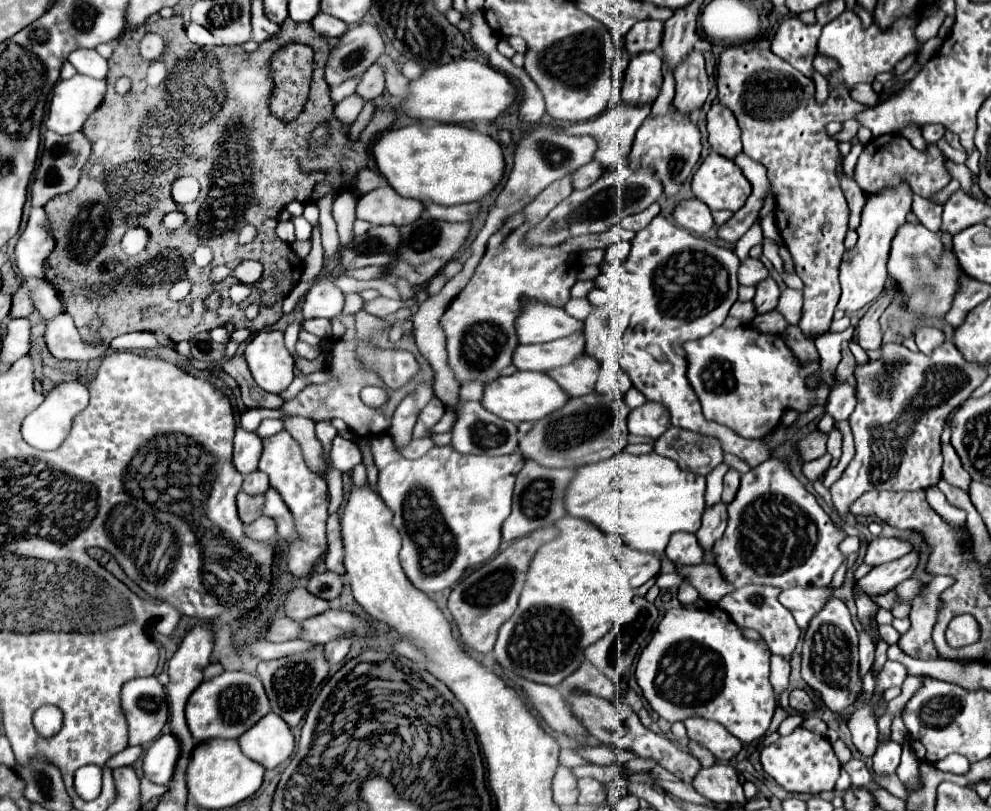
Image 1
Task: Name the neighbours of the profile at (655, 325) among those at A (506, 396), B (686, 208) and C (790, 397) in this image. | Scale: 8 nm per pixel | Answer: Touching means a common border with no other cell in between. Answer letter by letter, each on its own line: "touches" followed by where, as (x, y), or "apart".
A: touches (559, 384)
B: touches (685, 228)
C: touches (699, 399)

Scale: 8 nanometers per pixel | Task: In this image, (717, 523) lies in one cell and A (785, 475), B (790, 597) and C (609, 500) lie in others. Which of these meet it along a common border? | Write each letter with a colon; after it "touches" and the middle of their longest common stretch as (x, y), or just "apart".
A: touches (722, 534)
B: apart
C: touches (700, 520)

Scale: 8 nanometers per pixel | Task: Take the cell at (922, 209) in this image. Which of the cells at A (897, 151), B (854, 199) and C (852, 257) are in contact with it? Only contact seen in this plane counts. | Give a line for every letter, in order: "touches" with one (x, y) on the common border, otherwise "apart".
A: touches (920, 196)
B: apart
C: touches (911, 201)

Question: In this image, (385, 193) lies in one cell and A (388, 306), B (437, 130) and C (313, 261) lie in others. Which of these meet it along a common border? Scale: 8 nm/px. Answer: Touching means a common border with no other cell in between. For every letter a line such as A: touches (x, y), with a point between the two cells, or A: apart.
A: apart
B: touches (405, 196)
C: apart

